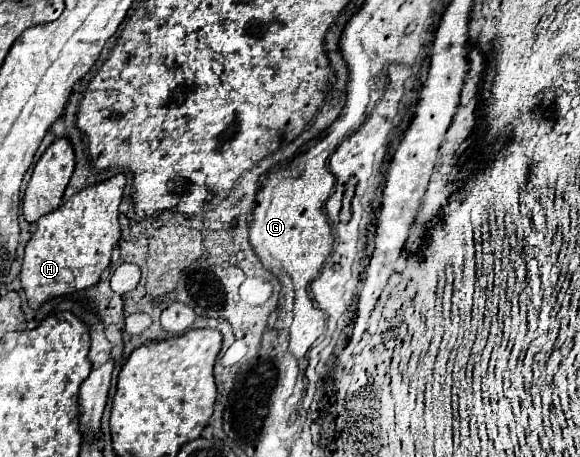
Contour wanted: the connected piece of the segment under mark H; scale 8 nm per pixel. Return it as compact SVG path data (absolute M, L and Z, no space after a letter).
M116 174L106 182L84 188L68 202L64 202L58 210L38 220L38 228L24 250L20 274L22 288L32 310L38 310L52 298L74 294L100 282L102 272L110 264L112 250L120 240L118 206L122 200L124 184L124 174Z

